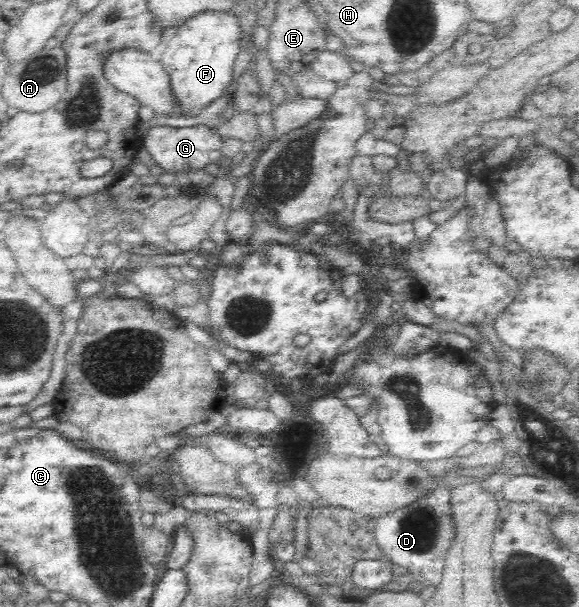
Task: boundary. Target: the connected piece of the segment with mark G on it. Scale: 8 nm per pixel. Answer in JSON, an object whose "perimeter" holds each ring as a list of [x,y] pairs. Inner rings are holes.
{"perimeter":[[[153,125],[144,128],[142,147],[152,155],[153,161],[167,172],[203,169],[208,163],[216,163],[222,155],[224,138],[205,125],[196,127],[171,127],[171,125]]]}

